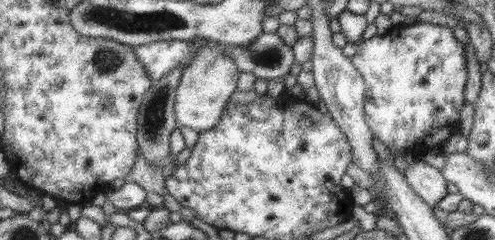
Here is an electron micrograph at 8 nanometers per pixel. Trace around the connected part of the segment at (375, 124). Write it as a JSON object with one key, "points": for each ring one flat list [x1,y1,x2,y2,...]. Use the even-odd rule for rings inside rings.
{"points":[[415,22,408,26,404,27,392,27,388,28,388,31,378,35,374,34,371,38,367,40,358,41,355,43,355,53,350,57,350,61,356,71,362,76,365,93,363,95,363,117,367,123,370,134,376,138,380,143,386,146,386,149,390,154,395,152,405,152,408,149,435,149,443,146,453,134,459,133,459,118,460,110,464,105,464,89,466,85,466,80,468,80,468,73,466,69,466,56,464,51,464,46,459,39,455,39,452,34,452,30,448,27,439,26,436,24,424,23,424,22]]}

